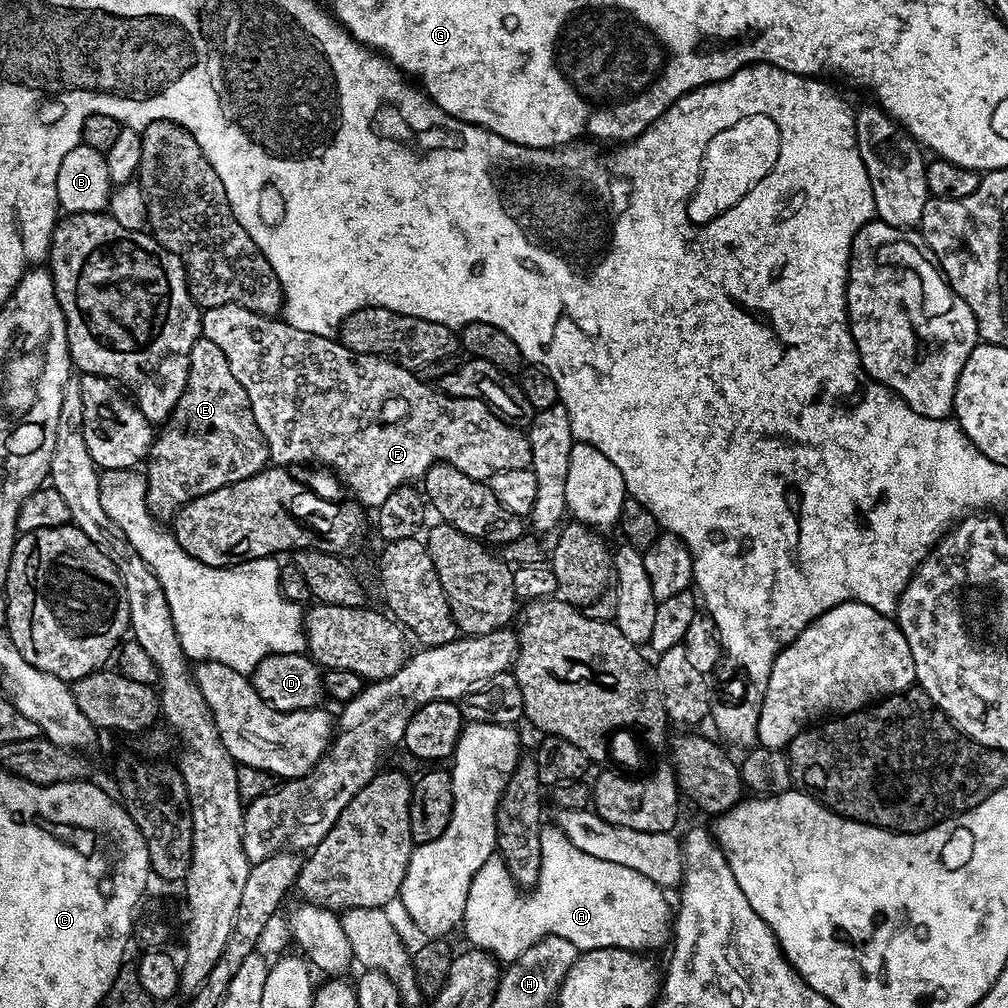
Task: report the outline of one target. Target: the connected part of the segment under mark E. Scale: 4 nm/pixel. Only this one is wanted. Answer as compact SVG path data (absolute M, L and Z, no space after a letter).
M203 338L196 340L194 350L190 350L188 381L182 398L153 439L150 455L146 460L148 509L160 518L175 517L180 507L194 498L210 494L227 484L242 482L255 472L263 472L269 460L264 435L262 430L258 430L258 422L254 422L250 398L246 390L242 390L238 378L230 374L230 362L226 362L226 354L222 354L222 350L214 346L214 342Z

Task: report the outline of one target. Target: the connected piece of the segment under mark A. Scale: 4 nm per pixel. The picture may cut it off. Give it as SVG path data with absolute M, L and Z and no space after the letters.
M554 824L545 825L541 834L542 862L539 882L526 895L517 887L503 860L498 856L488 859L478 873L472 876L462 925L462 933L472 943L469 945L489 951L504 962L516 959L546 936L566 938L580 952L606 948L648 950L644 948L656 948L663 940L665 943L669 939L670 908L668 912L665 889L650 882L650 878L638 874L638 870L630 870L630 866L618 866L618 862L605 862L583 853Z

